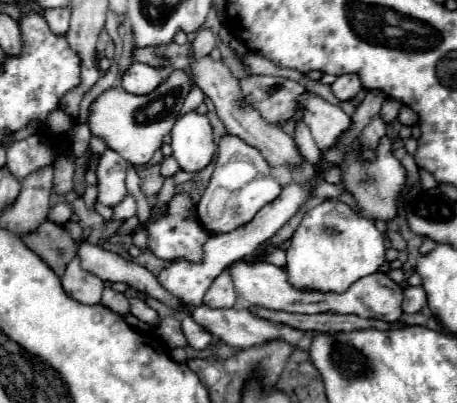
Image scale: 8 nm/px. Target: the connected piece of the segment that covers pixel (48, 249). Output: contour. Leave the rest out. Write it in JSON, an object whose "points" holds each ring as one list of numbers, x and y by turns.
{"points":[[43,221,33,233,21,237,23,243,37,253,57,275,61,275,67,263,77,255,77,243,63,225]]}

